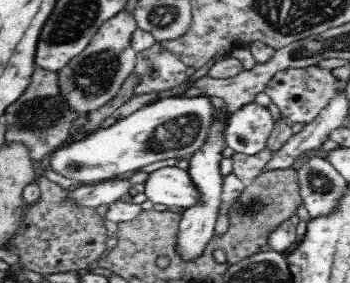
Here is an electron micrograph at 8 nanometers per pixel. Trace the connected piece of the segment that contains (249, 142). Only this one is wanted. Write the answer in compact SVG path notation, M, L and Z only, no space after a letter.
M256 102L234 111L226 127L227 146L236 153L255 155L267 147L275 120L269 109Z

